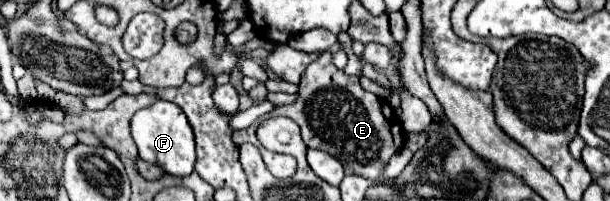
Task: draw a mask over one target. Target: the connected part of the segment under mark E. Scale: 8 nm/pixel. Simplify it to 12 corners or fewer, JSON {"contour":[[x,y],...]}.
{"contour":[[329,51],[297,101],[265,117],[297,121],[307,147],[347,173],[379,177],[403,129]]}

